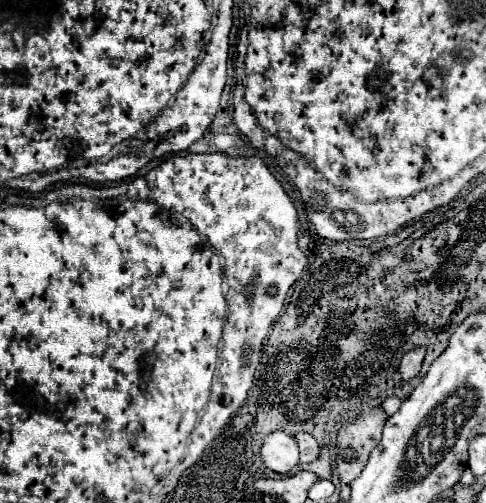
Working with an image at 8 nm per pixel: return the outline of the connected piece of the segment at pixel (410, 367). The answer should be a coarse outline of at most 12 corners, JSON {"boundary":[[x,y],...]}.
{"boundary":[[424,350],[404,354],[398,372],[404,382],[418,376]]}

